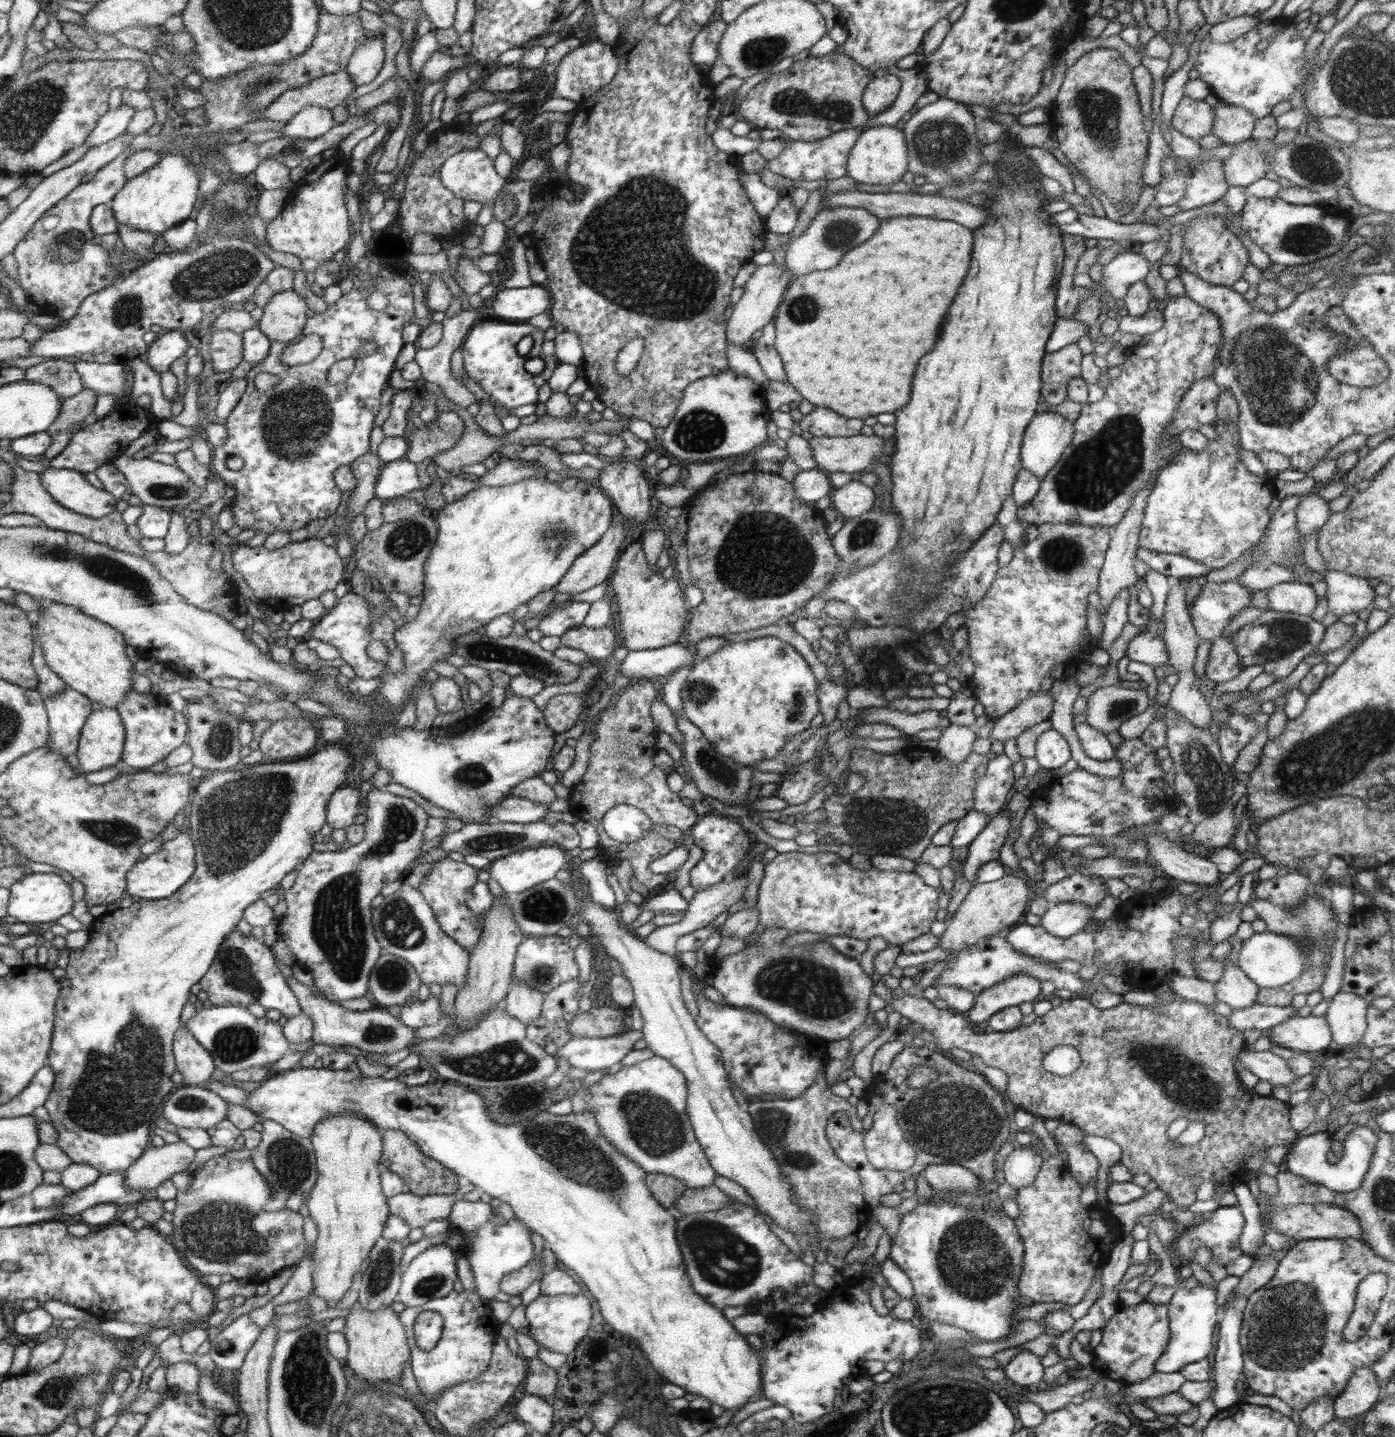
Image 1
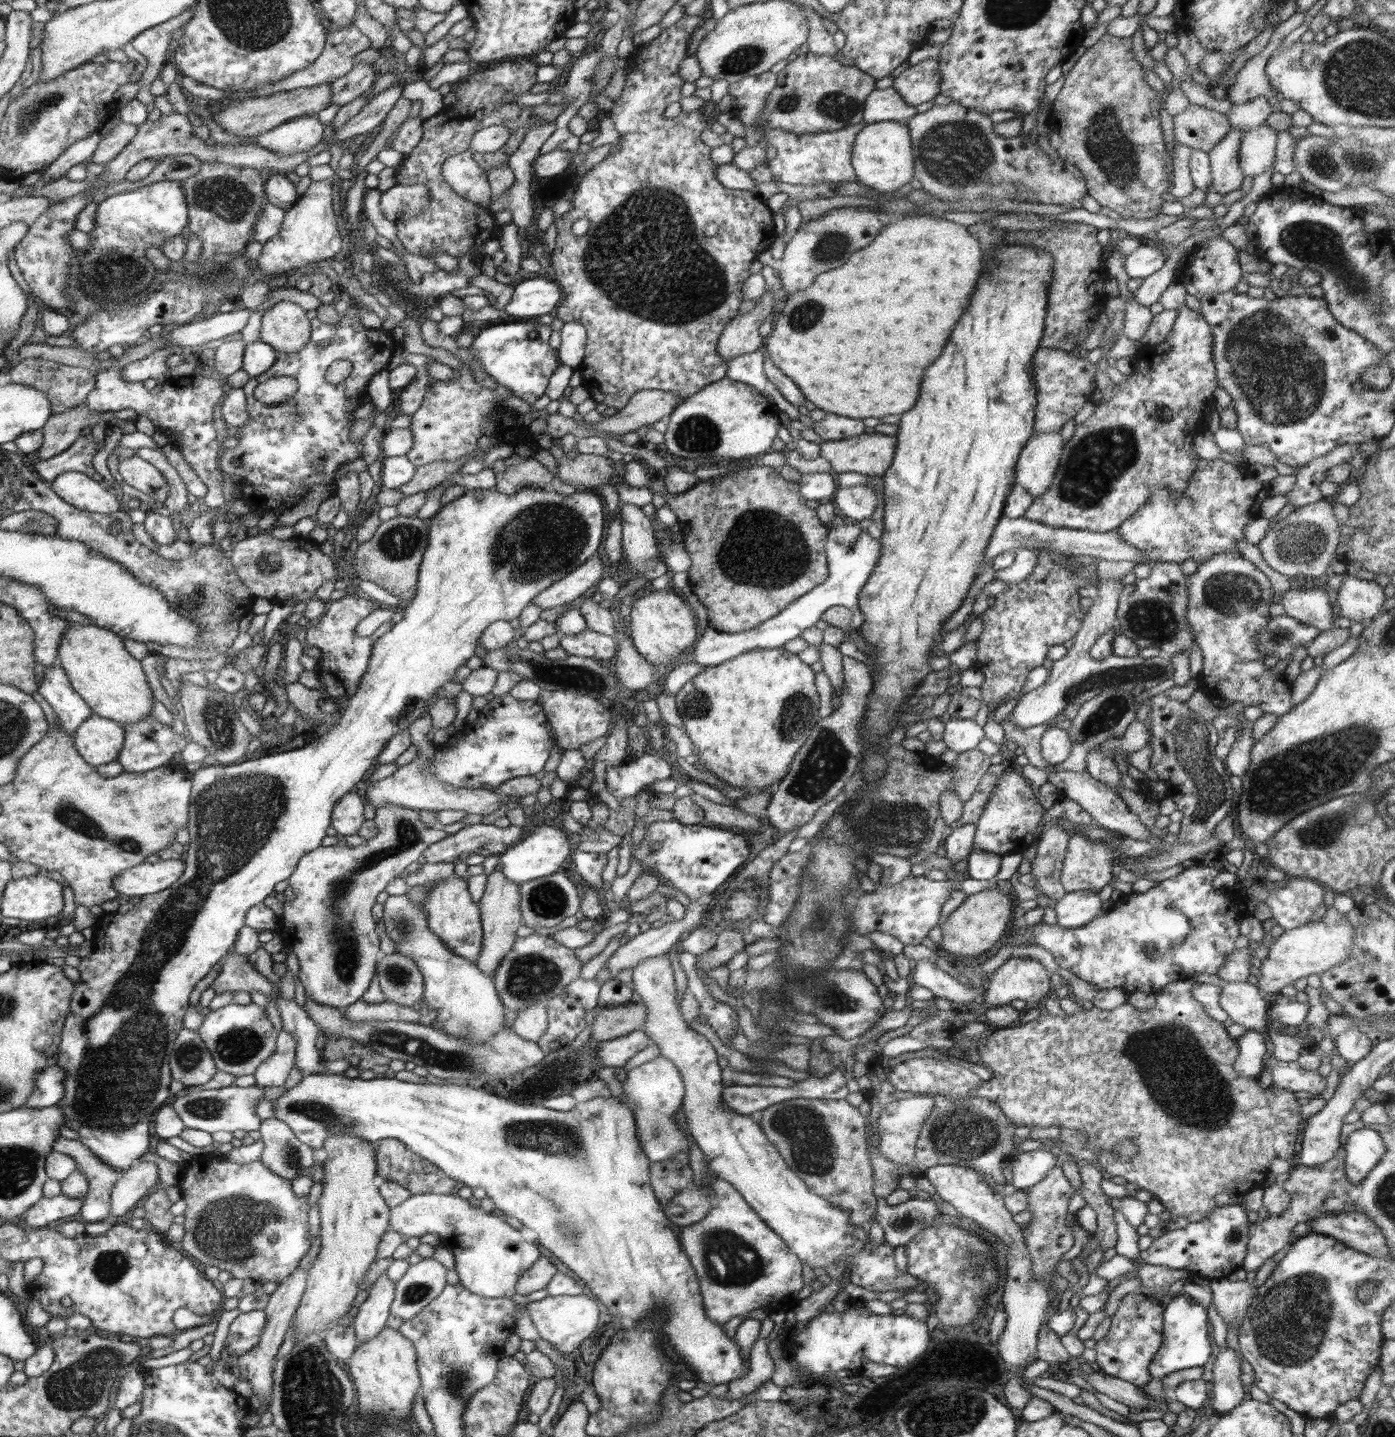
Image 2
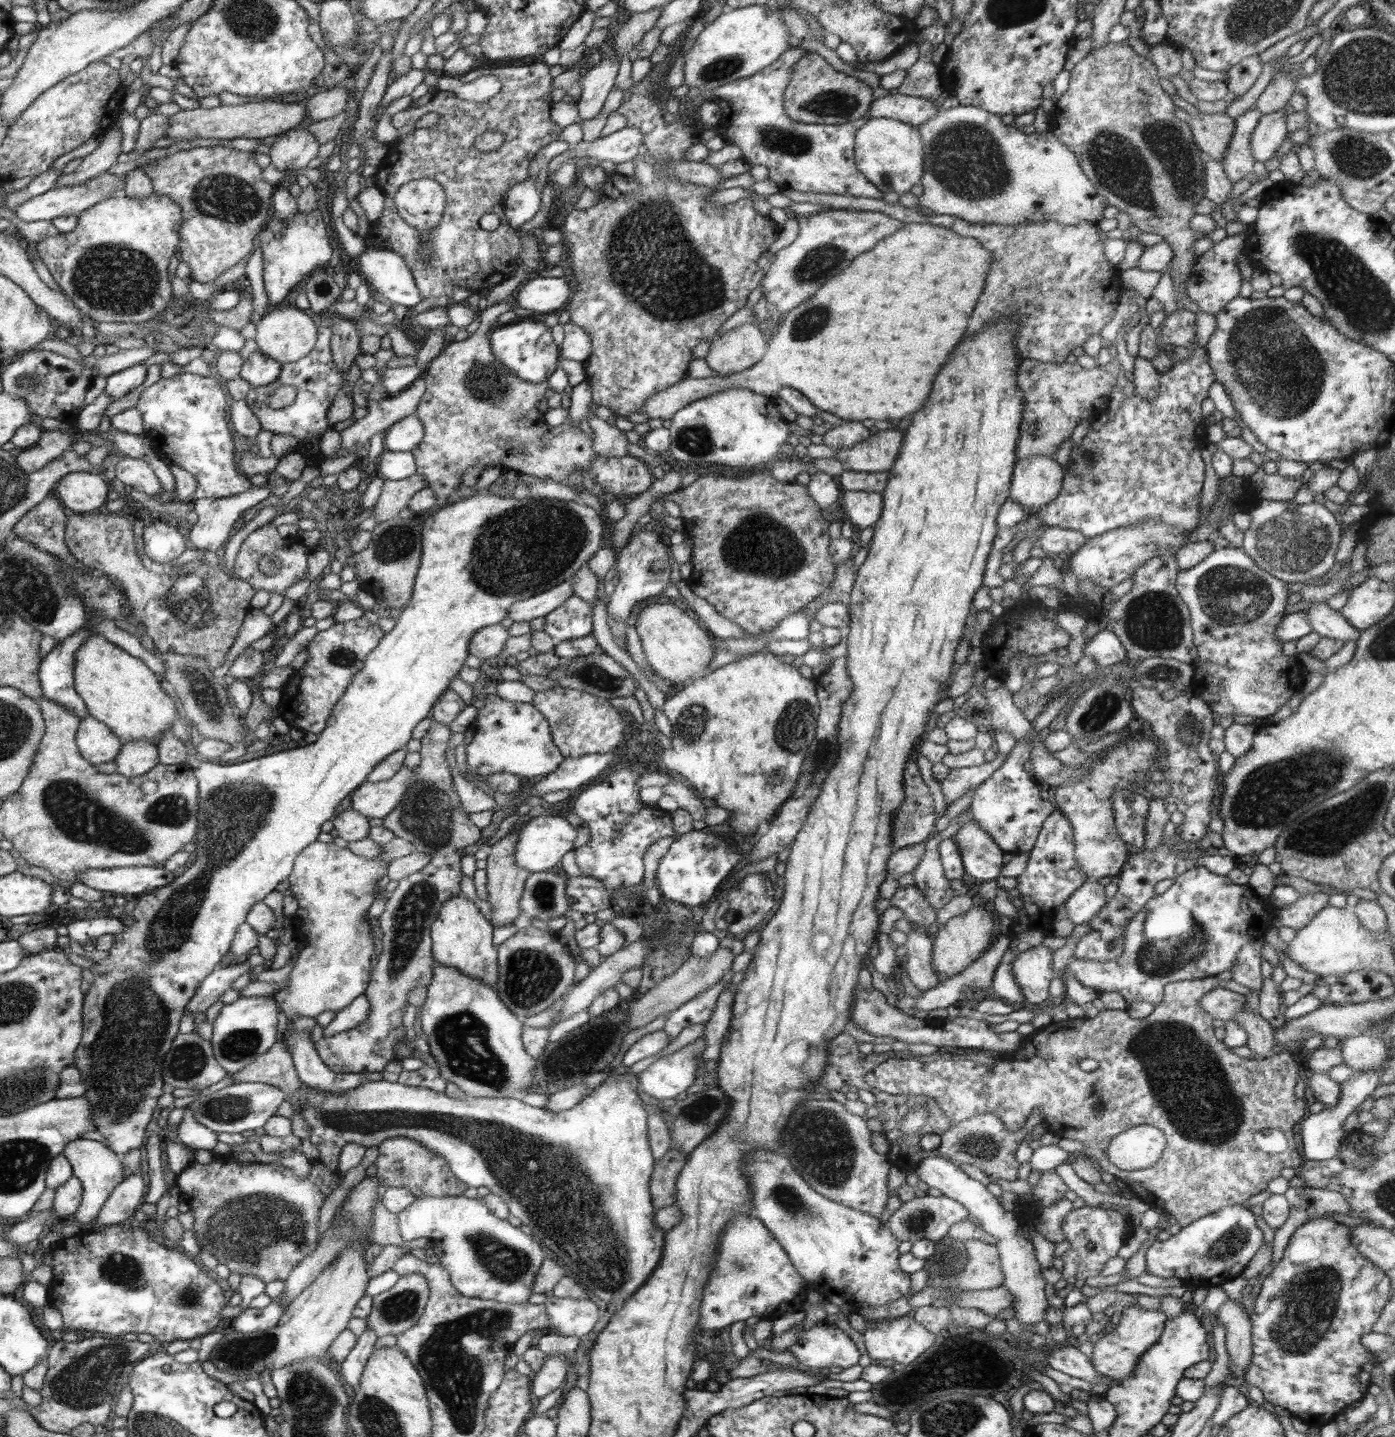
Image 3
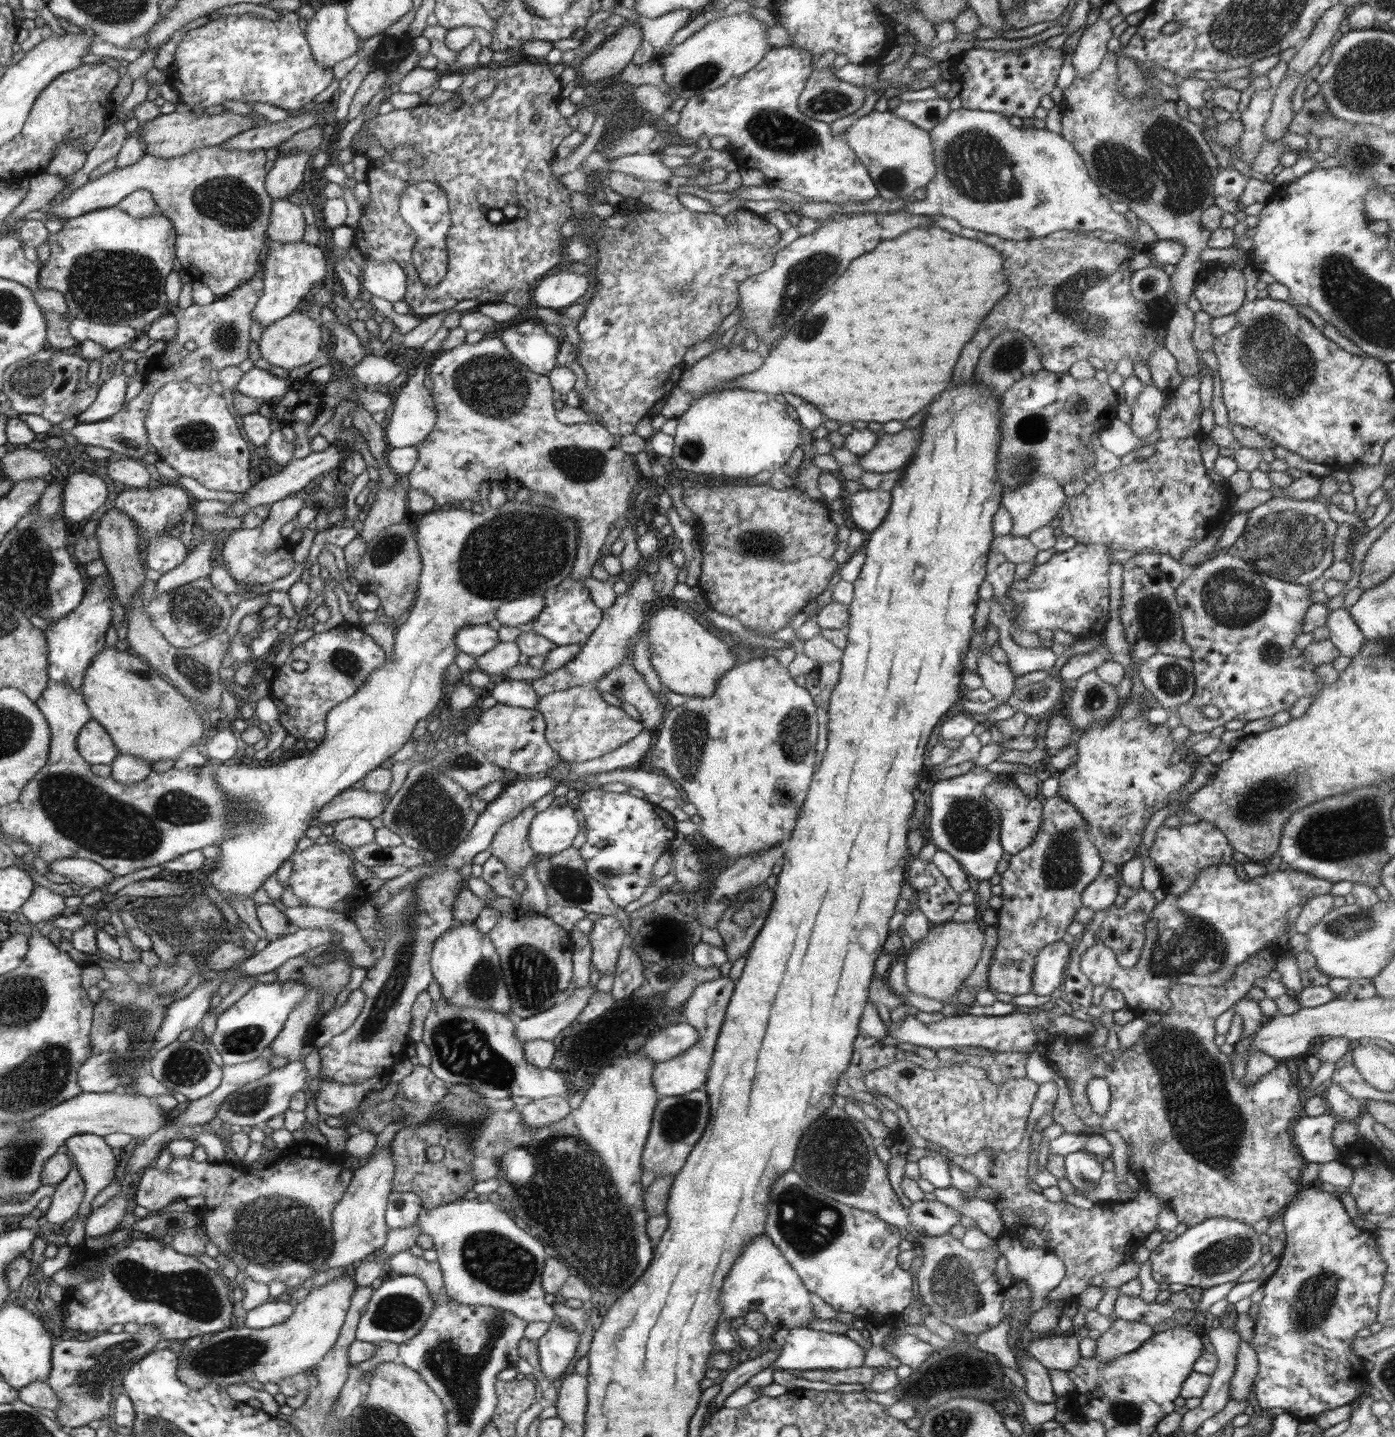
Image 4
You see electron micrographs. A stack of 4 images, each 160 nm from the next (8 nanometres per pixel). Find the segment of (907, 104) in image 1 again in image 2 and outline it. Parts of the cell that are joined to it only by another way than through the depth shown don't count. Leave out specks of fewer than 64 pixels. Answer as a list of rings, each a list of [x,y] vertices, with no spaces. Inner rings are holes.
[[[923,60],[913,65],[911,71],[896,76],[892,87],[896,88],[908,104],[917,107],[918,104],[924,104],[938,96],[941,83],[938,72],[936,61]]]

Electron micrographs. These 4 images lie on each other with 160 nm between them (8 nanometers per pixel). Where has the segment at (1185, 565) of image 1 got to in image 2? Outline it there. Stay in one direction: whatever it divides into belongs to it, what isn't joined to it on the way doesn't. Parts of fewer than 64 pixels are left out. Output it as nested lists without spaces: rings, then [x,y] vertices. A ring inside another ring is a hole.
[[[1002,515],[994,529],[994,533],[990,537],[990,542],[985,550],[985,557],[981,564],[982,573],[985,565],[993,560],[995,556],[1006,551],[1013,551],[1017,548],[1028,548],[1030,550],[1042,550],[1048,552],[1059,552],[1065,556],[1092,556],[1093,558],[1104,558],[1104,560],[1112,560],[1112,562],[1120,562],[1120,560],[1132,560],[1137,563],[1149,562],[1157,563],[1158,560],[1147,558],[1143,552],[1140,552],[1135,546],[1124,542],[1116,531],[1104,533],[1090,533],[1086,530],[1072,530],[1070,528],[1052,528],[1038,522],[1032,522],[1025,516],[1022,518],[1012,518]]]

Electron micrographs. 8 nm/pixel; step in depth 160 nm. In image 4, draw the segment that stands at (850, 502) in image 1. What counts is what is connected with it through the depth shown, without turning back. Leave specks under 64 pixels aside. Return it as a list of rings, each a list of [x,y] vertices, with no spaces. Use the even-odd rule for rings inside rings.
[[[853,488],[850,500],[850,518],[860,531],[874,531],[882,525],[889,513],[891,494],[883,490]]]

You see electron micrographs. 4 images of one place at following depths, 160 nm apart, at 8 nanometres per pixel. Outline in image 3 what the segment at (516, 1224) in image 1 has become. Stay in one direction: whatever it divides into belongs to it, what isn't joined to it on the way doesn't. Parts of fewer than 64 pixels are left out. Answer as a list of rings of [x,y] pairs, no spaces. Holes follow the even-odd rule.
[[[464,1195],[417,1198],[397,1217],[404,1242],[425,1237],[442,1248],[441,1265],[452,1276],[458,1293],[506,1304],[528,1303],[533,1294],[534,1278],[546,1261],[543,1245],[516,1225],[496,1218],[480,1198]]]

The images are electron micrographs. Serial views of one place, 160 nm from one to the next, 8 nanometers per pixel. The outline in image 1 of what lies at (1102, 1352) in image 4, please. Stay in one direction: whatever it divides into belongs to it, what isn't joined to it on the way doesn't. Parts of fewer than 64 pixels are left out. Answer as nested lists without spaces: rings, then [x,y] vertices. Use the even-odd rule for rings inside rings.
[[[1143,1300],[1136,1305],[1121,1306],[1101,1328],[1102,1341],[1090,1352],[1091,1367],[1107,1379],[1116,1379],[1125,1386],[1142,1382],[1155,1373],[1158,1358],[1166,1352],[1170,1331],[1166,1303]]]

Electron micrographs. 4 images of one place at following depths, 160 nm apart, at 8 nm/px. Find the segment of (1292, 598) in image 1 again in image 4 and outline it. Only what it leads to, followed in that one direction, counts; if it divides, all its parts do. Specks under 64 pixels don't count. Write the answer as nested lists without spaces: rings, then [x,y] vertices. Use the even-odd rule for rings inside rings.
[[[1345,607],[1332,610],[1327,616],[1326,625],[1329,626],[1329,639],[1342,656],[1354,658],[1367,641]]]

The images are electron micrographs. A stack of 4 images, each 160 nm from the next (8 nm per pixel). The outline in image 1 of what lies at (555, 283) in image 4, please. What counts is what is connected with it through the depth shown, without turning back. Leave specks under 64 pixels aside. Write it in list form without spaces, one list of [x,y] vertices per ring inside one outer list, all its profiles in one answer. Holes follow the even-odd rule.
[[[544,285],[529,288],[502,288],[493,296],[489,305],[498,320],[508,323],[527,323],[534,316],[547,313],[551,298]]]

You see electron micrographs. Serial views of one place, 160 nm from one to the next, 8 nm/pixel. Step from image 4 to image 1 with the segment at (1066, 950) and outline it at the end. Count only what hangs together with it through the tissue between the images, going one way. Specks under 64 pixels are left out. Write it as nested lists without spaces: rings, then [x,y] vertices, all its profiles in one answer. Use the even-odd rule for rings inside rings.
[[[1010,975],[976,994],[968,1016],[974,1025],[990,1020],[1002,1009],[1018,1006],[1022,1002],[1036,1003],[1042,994],[1042,981],[1034,975]]]

